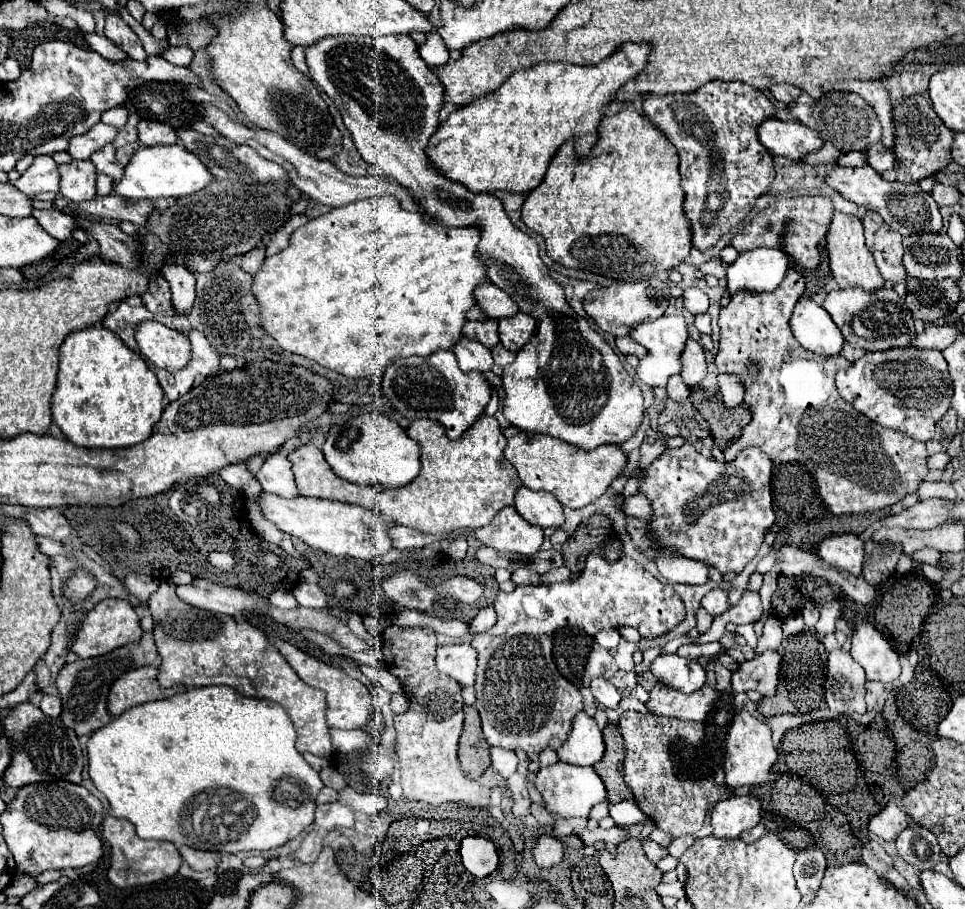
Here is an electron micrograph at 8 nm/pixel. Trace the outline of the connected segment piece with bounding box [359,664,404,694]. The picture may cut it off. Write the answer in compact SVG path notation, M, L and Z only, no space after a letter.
M360 664L359 668L371 681L379 683L386 688L391 694L403 693L403 687L400 681L392 675L387 669L373 668L366 664Z

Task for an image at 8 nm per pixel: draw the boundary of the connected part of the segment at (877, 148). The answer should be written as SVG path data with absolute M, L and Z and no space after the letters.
M880 143L868 147L866 153L868 153L870 167L874 167L880 173L882 171L890 171L890 169L896 167L896 155L894 155L894 151L888 149L888 147L884 147L884 145L880 145Z

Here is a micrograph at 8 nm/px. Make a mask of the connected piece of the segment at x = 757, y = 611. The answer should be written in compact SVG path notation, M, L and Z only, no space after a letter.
M746 591L742 595L742 599L738 601L736 607L730 607L726 613L722 613L718 619L714 619L712 625L712 633L716 637L720 637L720 633L724 633L724 627L728 623L734 625L744 625L744 623L754 623L762 617L762 603L760 603L760 595L758 593L750 593Z

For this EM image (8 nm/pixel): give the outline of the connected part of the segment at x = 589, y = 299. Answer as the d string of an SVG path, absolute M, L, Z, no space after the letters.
M648 279L640 283L616 283L610 287L598 287L584 297L584 309L602 331L608 331L614 337L618 337L626 335L626 329L632 329L638 323L662 317L668 307L668 299L670 299L668 285L660 279Z

